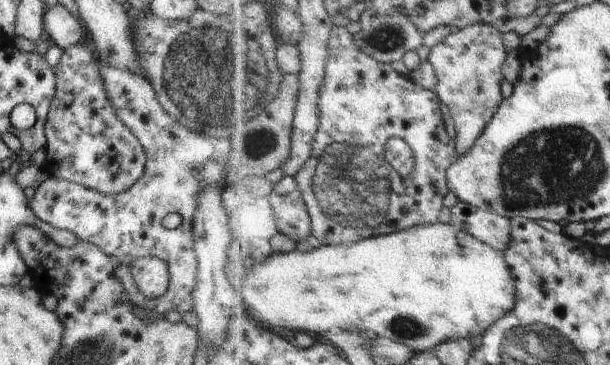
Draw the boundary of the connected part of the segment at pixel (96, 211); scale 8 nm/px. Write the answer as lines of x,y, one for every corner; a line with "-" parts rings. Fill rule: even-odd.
94,57
93,62
97,66
99,78
101,78
101,86
105,90
105,96
109,100
109,104
113,107
115,116
123,122
137,141
141,144
144,151
145,164
141,178
129,186
127,190
118,194
102,194
97,190
84,188
79,184
69,183
59,178
48,176
35,188
33,198
29,200
29,209
33,215
41,222
55,228
68,231
73,234
78,241
87,242
93,246
97,246
103,254
117,258
119,262
118,270
121,270
120,280
122,281
123,290
132,304
142,309
163,316
170,310
179,314
191,311
191,288
195,284
195,264
196,257
194,254
194,235
192,228
192,219
195,214
195,194
197,188
201,184
209,184
207,176
213,176
211,182
215,184
225,184
227,186
229,180
225,177
227,152
229,152
229,142
226,137
221,139
207,138
203,134
195,134
189,130
185,130
169,114
165,114
165,110
155,99
155,94
149,82
145,78
141,78
139,74
133,74
129,70
123,68
113,68
103,64
99,58
-
175,213
181,217
181,224
173,230
166,230
161,226
161,218
165,214
-
140,257
156,257
163,260
167,264
168,286
162,296
156,298
145,298
143,294
139,294
137,286
131,280
131,272
129,272
129,264
131,260

